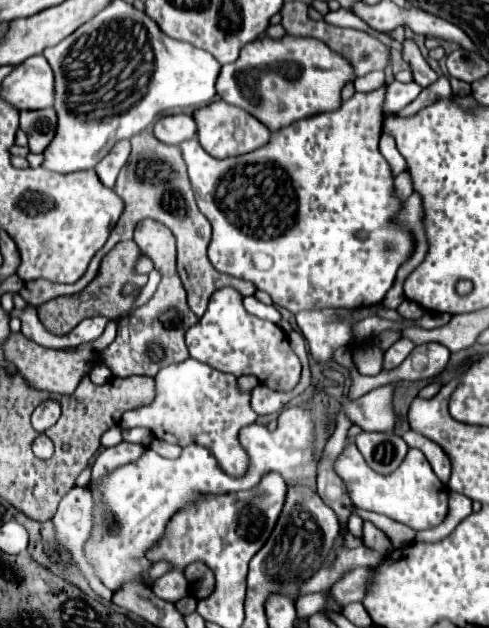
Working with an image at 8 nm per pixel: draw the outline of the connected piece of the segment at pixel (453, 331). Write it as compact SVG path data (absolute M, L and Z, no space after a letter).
M458 314L458 316L452 316L452 320L440 328L426 330L426 328L414 326L414 328L402 330L402 336L410 338L414 344L440 342L450 352L458 352L472 346L472 320L470 318L472 318L470 314Z

